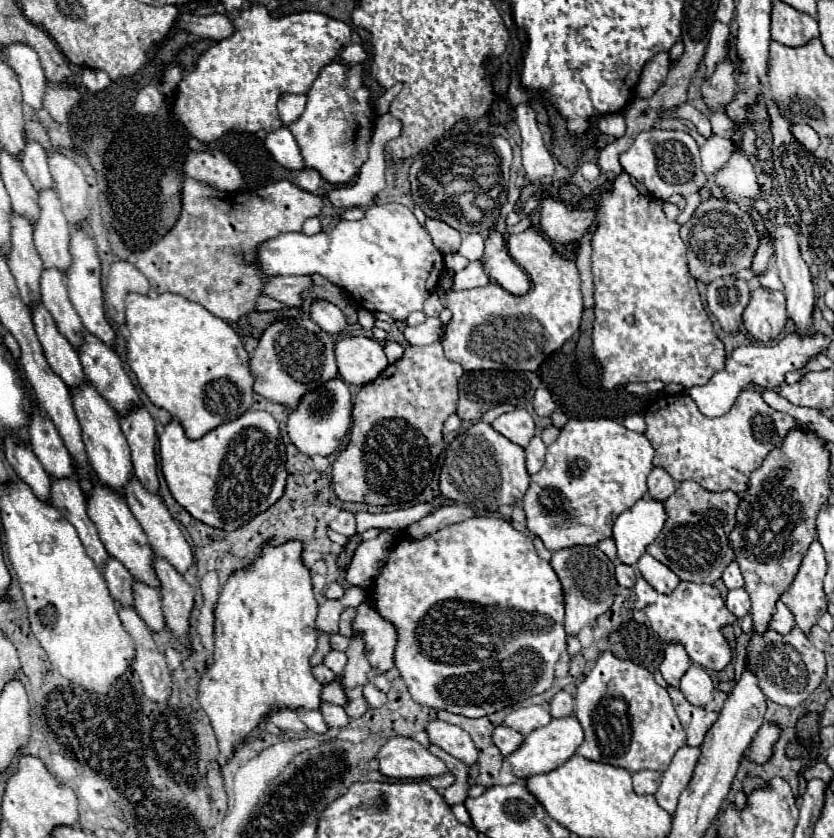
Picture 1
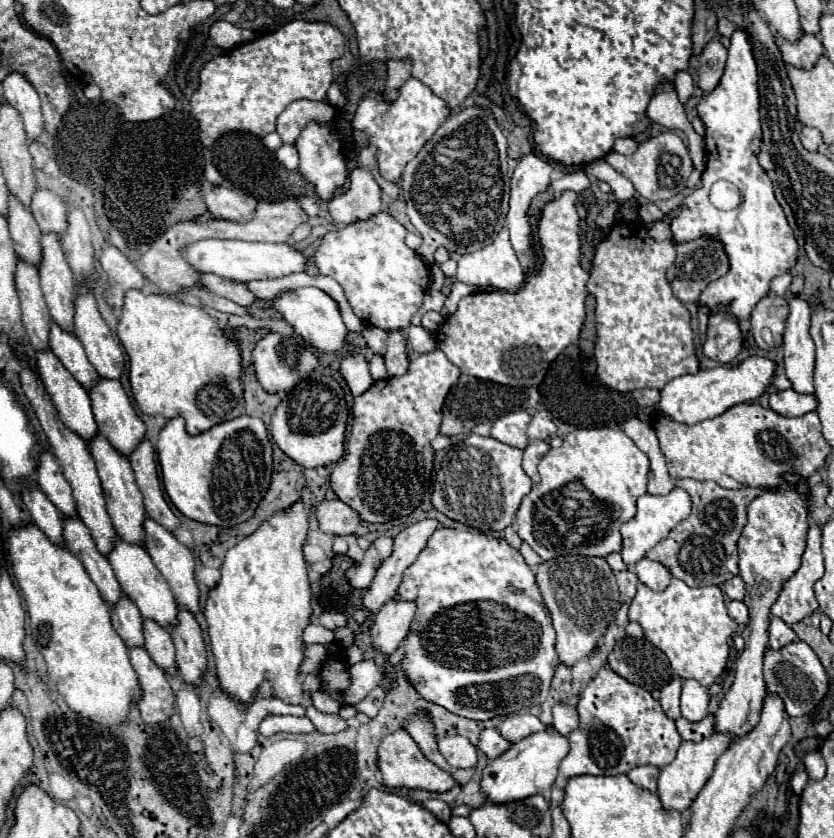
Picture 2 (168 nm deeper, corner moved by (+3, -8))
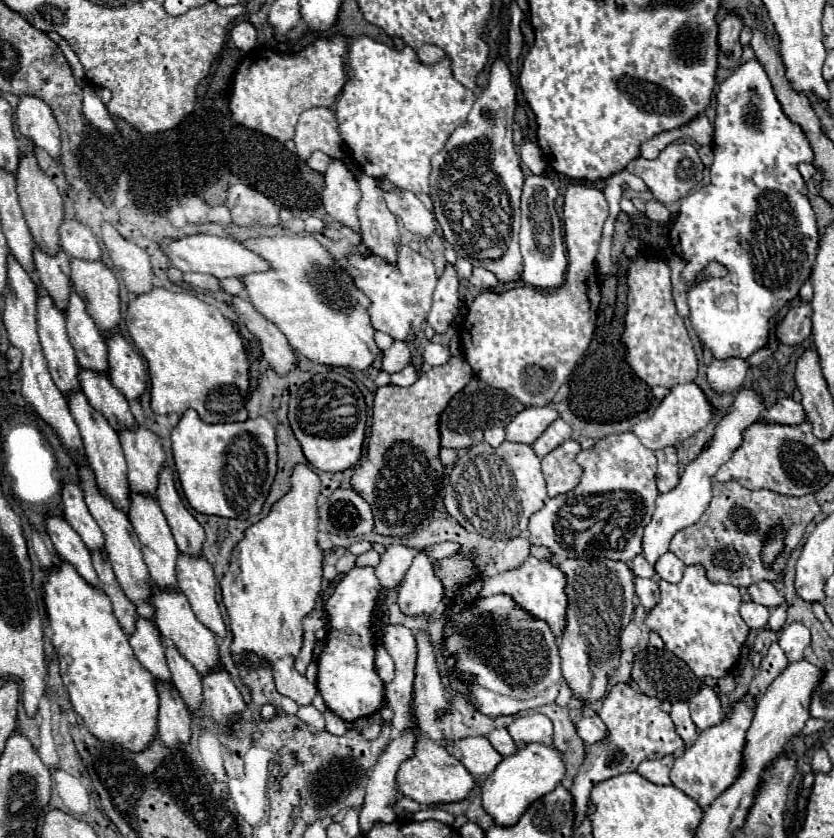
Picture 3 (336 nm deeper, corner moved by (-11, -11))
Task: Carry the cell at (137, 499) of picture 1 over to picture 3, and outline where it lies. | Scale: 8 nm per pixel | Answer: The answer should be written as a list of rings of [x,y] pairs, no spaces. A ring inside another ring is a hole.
[[[185,554],[177,560],[179,590],[187,596],[195,616],[217,636],[225,636],[227,628],[221,610],[215,600],[215,574],[205,558],[187,558]]]

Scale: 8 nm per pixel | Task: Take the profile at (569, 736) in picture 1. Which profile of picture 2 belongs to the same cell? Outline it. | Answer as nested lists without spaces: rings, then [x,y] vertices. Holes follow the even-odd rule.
[[[553,729],[533,733],[523,741],[511,745],[511,749],[505,751],[501,757],[487,763],[487,767],[483,769],[481,791],[493,803],[509,803],[537,794],[549,802],[559,763],[565,759],[567,753],[569,753],[569,739],[563,737],[561,733]]]

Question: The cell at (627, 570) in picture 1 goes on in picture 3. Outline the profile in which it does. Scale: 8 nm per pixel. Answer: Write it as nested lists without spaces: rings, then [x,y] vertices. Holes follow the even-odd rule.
[[[635,578],[635,592],[641,606],[647,610],[659,602],[659,584],[653,578]]]

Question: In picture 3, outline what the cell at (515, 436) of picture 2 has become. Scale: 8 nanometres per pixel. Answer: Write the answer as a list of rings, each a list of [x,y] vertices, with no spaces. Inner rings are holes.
[[[551,406],[545,408],[525,408],[519,412],[507,426],[507,440],[509,442],[523,442],[533,444],[545,428],[559,418],[557,410]]]

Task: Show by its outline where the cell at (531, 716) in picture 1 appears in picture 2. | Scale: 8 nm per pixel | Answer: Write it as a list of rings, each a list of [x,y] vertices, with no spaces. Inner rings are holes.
[[[519,713],[519,715],[509,715],[501,725],[499,725],[499,733],[509,741],[509,743],[519,743],[521,739],[537,733],[537,731],[545,731],[547,725],[543,725],[535,715],[529,713]]]

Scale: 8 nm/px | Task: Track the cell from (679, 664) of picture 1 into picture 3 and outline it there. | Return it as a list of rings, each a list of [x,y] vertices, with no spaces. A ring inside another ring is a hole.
[[[675,702],[669,714],[671,714],[671,720],[675,724],[677,734],[685,742],[685,748],[691,748],[695,744],[695,740],[697,740],[697,728],[695,728],[691,716],[689,716],[687,702]]]

